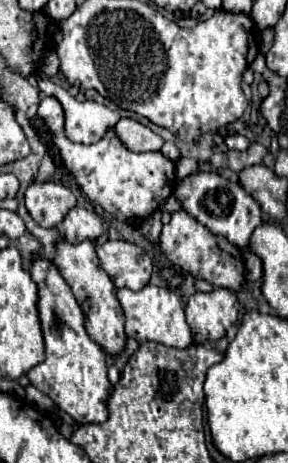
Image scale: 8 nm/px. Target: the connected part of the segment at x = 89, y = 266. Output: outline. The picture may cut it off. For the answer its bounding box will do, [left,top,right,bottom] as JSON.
[54,239,126,355]

